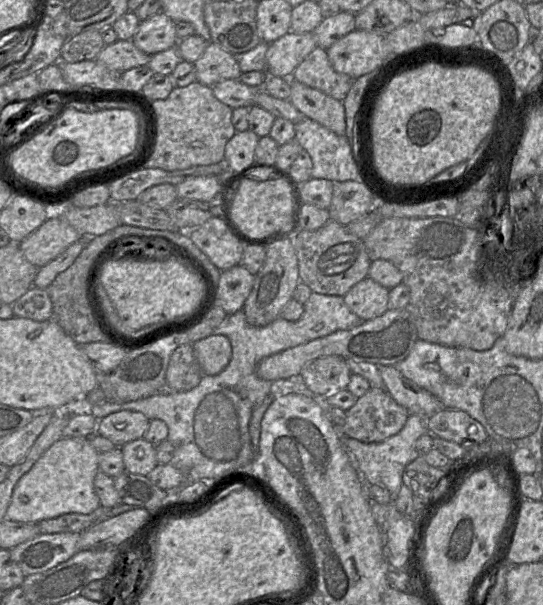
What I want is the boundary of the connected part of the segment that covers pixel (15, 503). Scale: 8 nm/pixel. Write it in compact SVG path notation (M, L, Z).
M61 438L55 442L17 482L6 519L37 524L64 514L91 514L98 510L94 479L99 472L99 454L89 438Z

